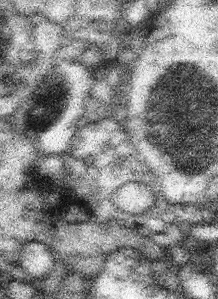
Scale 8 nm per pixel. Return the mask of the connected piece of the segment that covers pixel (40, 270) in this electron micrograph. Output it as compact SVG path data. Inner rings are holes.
M42 241L26 242L19 265L33 280L44 280L54 269L53 249Z

